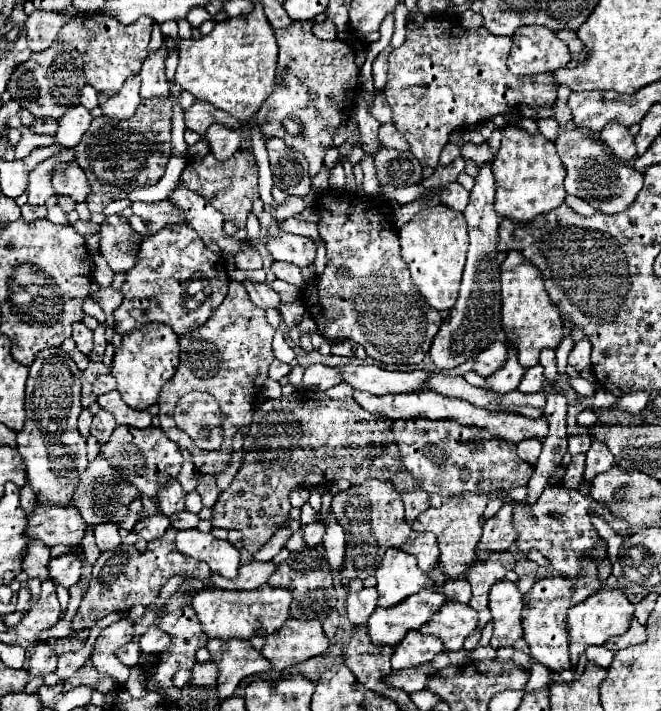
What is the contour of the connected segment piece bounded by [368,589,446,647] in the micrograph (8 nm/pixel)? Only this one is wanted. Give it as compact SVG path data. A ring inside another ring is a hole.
M422 589L422 593L414 593L402 601L402 605L394 605L394 609L378 607L368 621L368 635L376 645L398 645L402 637L410 629L420 629L442 605L446 597L432 589Z

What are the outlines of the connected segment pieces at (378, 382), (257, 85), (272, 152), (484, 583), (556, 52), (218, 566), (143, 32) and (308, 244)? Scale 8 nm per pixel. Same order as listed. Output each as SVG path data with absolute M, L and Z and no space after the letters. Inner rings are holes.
M360 363L360 365L340 365L336 367L344 381L356 391L368 391L372 395L386 395L386 393L404 393L404 391L420 391L424 389L424 381L428 371L388 371L378 365Z
M254 1L248 15L216 23L212 33L200 39L180 39L180 63L174 81L196 99L204 99L240 123L248 123L276 85L276 59L278 45L274 29L266 21L262 5Z
M282 139L266 141L274 185L288 195L304 197L310 191L308 161L302 153L290 149Z
M502 551L502 553L490 553L486 557L486 563L482 565L474 565L468 573L466 579L472 585L472 599L470 599L470 607L478 611L478 627L484 627L492 617L490 617L490 607L488 607L488 591L490 587L504 579L504 575L514 569L514 559L510 551Z
M518 27L512 39L514 45L508 57L508 69L514 75L552 73L560 67L566 67L570 61L566 43L560 41L548 27Z
M198 529L178 531L176 549L198 561L206 561L214 573L220 573L228 579L238 577L240 551L230 543L216 539L212 533L202 533Z
M98 13L98 17L92 15L92 17L74 17L74 21L70 19L66 29L58 33L58 39L72 43L82 53L88 85L92 85L100 93L102 91L114 93L122 87L122 83L128 77L138 75L138 69L142 67L142 61L148 53L150 31L152 31L150 17L140 17L136 23L122 25L122 23L116 23L114 17L106 17Z
M272 229L268 233L266 247L276 261L288 261L304 269L304 267L314 265L318 243L304 235L292 235L292 233Z

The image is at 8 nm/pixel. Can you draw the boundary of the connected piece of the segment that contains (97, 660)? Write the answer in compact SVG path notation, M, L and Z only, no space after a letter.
M120 619L118 623L108 625L100 633L90 657L92 667L98 672L109 673L116 686L125 685L130 675L130 668L118 661L116 649L132 641L132 637L134 637L134 625L126 619Z

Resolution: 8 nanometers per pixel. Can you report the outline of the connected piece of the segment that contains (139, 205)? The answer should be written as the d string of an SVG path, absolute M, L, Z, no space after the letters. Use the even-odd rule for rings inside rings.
M168 199L158 203L136 201L132 203L132 211L142 219L148 233L156 233L168 225L186 225L184 213L178 213L178 209L174 209Z

